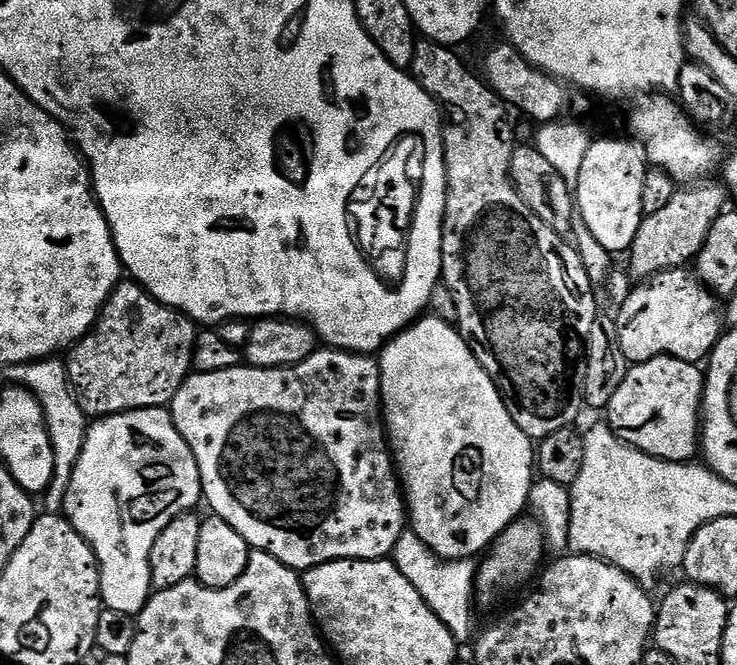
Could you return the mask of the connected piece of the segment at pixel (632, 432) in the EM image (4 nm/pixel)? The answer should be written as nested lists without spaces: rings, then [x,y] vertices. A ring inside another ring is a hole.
[[[655,356],[641,364],[629,367],[622,386],[614,398],[610,398],[606,409],[606,423],[615,432],[619,440],[625,440],[630,446],[642,450],[660,460],[669,460],[683,464],[691,461],[698,452],[698,437],[702,432],[702,401],[706,376],[699,363],[691,360],[679,360],[673,356]]]

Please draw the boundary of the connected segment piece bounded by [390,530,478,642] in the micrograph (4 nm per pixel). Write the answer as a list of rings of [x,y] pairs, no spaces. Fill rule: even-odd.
[[[406,530],[398,538],[390,557],[393,564],[402,570],[402,574],[422,594],[426,606],[438,614],[438,618],[448,627],[450,634],[458,642],[464,642],[472,632],[472,596],[476,592],[476,573],[478,564],[475,559],[467,560],[442,560],[433,554],[418,538],[418,534],[411,530]]]

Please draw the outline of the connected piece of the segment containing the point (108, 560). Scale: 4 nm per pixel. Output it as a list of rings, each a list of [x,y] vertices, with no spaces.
[[[167,407],[162,408],[143,408],[142,410],[134,410],[133,412],[123,412],[117,416],[105,416],[103,418],[97,419],[95,423],[91,425],[88,429],[88,436],[84,440],[84,445],[82,446],[82,454],[78,458],[78,462],[74,466],[74,474],[70,478],[70,486],[66,490],[66,502],[64,503],[63,515],[67,517],[70,521],[72,528],[76,531],[82,539],[85,540],[87,544],[92,548],[93,552],[96,553],[96,563],[100,565],[100,599],[102,601],[104,608],[109,608],[110,610],[122,610],[126,614],[131,616],[136,616],[144,607],[148,604],[148,597],[152,595],[154,589],[152,586],[152,551],[154,546],[158,542],[158,538],[162,534],[162,530],[166,530],[166,526],[170,522],[174,522],[174,518],[178,518],[184,512],[193,511],[197,506],[196,503],[201,503],[202,500],[202,489],[200,487],[200,467],[198,462],[194,458],[194,454],[190,450],[190,446],[186,442],[186,438],[182,438],[182,434],[173,426],[172,424],[172,414]]]

